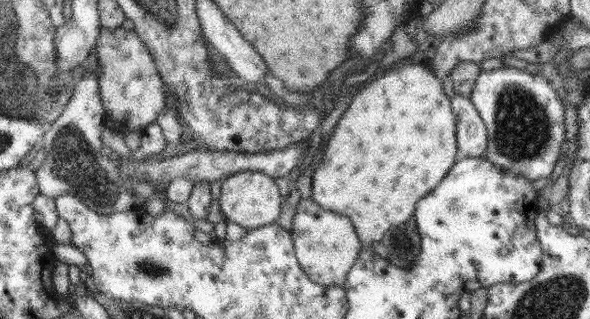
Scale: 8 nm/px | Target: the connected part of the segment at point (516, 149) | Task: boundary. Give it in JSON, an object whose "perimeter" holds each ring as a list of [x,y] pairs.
{"perimeter":[[[503,67],[478,74],[470,101],[482,117],[487,131],[487,151],[484,156],[507,173],[524,177],[530,182],[549,177],[560,160],[562,146],[566,142],[565,110],[558,94],[550,84],[550,78],[542,73],[529,73],[516,68]]]}

